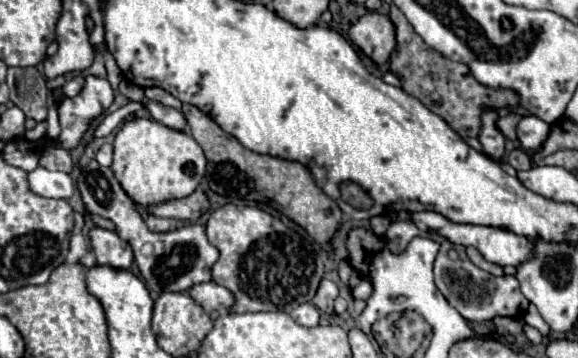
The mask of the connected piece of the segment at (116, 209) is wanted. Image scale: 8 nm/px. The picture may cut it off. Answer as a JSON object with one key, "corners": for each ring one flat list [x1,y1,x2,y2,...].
{"corners":[[96,160,82,168,78,176,78,188,82,194,84,206,102,218,108,218,116,224,116,234,126,240,134,250,134,260,140,268,146,286,152,292,188,292,192,286,212,280,212,266,218,260,220,252,208,242,206,230,200,224,184,224,182,228,170,232,150,232,144,218,140,216,132,198,122,190,120,182,110,168,100,166]]}

